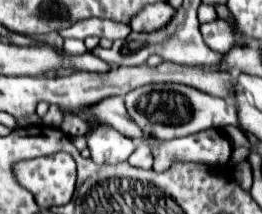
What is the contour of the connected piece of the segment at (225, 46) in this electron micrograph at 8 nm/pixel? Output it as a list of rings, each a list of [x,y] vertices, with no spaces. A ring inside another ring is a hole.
[[[214,20],[210,24],[202,24],[200,26],[202,38],[206,40],[208,48],[214,48],[214,52],[228,52],[236,40],[236,34],[232,32],[230,24],[224,20]]]

